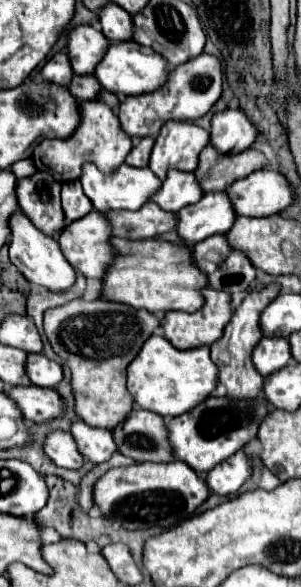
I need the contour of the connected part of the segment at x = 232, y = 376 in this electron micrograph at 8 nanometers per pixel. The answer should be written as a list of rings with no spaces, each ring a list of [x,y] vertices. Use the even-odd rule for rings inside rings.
[[[275,284],[259,290],[259,292],[251,292],[245,296],[245,300],[237,306],[233,318],[229,320],[229,324],[223,330],[223,336],[211,344],[211,360],[215,362],[215,366],[219,368],[219,384],[227,388],[227,398],[231,400],[239,400],[239,398],[247,398],[247,400],[255,400],[261,390],[263,390],[263,376],[257,374],[253,362],[251,362],[251,352],[253,346],[261,340],[261,326],[259,326],[259,314],[263,312],[263,308],[279,294],[279,288]]]

